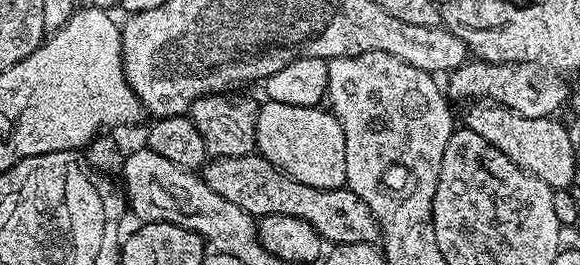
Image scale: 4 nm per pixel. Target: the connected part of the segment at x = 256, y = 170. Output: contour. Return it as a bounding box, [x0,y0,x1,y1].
[202,153,381,244]

